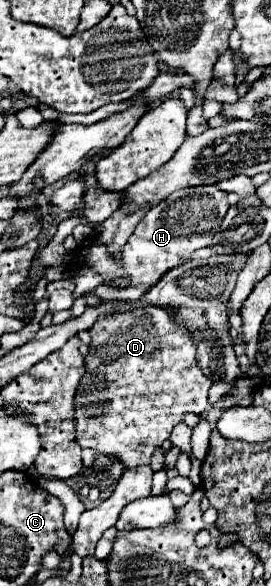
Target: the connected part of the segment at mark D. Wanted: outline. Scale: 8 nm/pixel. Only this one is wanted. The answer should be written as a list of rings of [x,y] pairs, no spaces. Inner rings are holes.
[[[139,305],[131,311],[125,311],[125,309],[115,309],[115,313],[107,313],[103,317],[99,317],[99,321],[95,323],[95,327],[91,329],[91,347],[89,347],[89,355],[85,357],[85,365],[87,365],[87,373],[85,377],[81,379],[79,383],[79,389],[77,389],[77,395],[75,395],[75,419],[77,419],[77,443],[83,447],[83,449],[95,449],[95,451],[103,451],[103,453],[109,453],[109,455],[115,455],[121,463],[125,463],[127,469],[133,469],[133,467],[139,467],[139,465],[149,465],[151,463],[151,455],[157,447],[163,445],[165,439],[169,439],[171,431],[175,425],[183,423],[183,417],[187,413],[203,413],[207,409],[211,409],[207,397],[209,397],[209,387],[211,387],[211,381],[203,375],[203,371],[199,369],[197,361],[195,361],[195,341],[193,341],[193,333],[187,331],[187,327],[179,327],[173,317],[165,311],[165,309],[159,309],[159,307],[151,307],[151,305]]]

